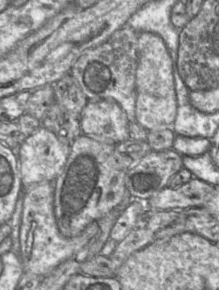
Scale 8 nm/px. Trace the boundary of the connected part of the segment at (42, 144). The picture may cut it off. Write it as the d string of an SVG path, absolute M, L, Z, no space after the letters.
M43 126L28 136L16 150L23 189L40 182L54 182L61 174L70 153L71 143L61 141Z

